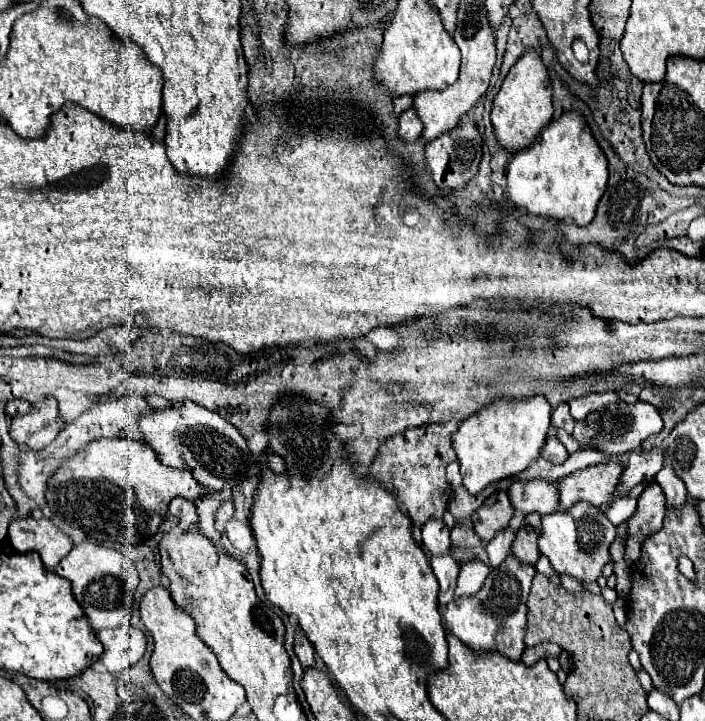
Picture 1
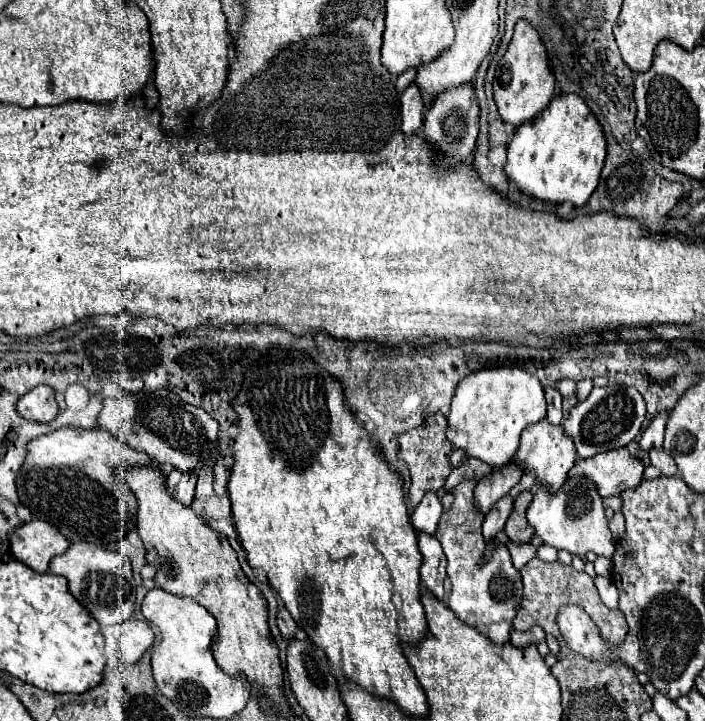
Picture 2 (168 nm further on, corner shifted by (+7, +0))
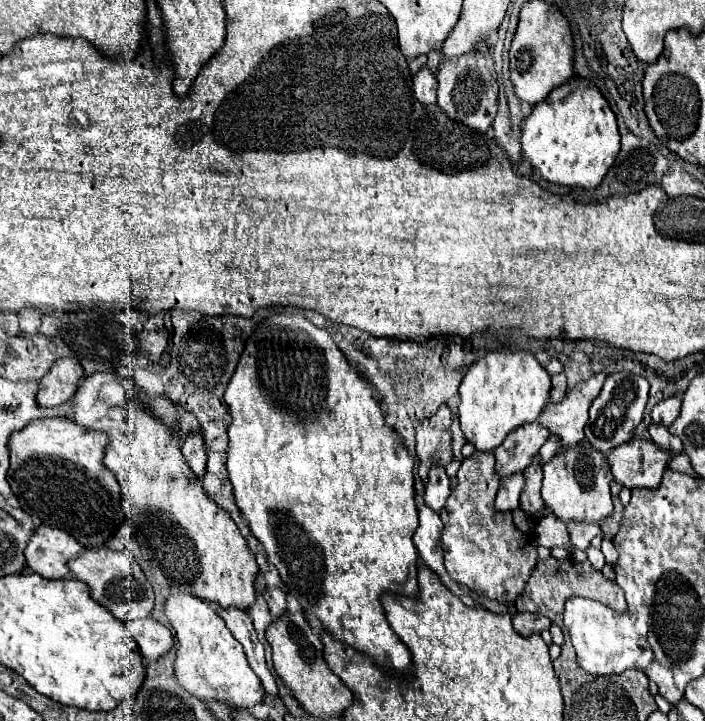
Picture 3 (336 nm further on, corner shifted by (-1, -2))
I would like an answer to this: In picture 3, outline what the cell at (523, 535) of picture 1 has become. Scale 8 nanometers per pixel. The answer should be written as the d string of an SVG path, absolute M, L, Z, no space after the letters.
M537 454L533 462L525 470L525 488L521 492L521 510L525 510L529 516L535 516L543 508L543 498L541 498L541 456Z

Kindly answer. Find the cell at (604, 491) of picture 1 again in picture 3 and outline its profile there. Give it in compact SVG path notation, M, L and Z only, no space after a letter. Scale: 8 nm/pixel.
M633 438L611 450L607 462L615 480L627 488L655 488L673 454L661 450L653 440Z

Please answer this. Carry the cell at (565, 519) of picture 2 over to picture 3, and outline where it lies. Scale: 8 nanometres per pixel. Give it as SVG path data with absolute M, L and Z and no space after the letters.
M587 438L579 442L573 448L561 450L555 454L547 464L543 464L543 500L551 508L553 514L557 514L563 522L569 522L573 518L577 520L589 520L601 524L601 518L611 514L611 494L609 494L609 482L613 480L611 468L605 462L605 454L595 450Z

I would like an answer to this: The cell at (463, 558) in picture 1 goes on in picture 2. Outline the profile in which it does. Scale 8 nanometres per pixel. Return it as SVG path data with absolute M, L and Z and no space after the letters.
M465 480L453 490L455 502L451 512L443 514L435 532L435 538L441 542L443 552L447 556L447 575L451 578L453 590L447 598L447 608L455 612L455 616L479 630L493 644L503 646L509 642L509 632L513 628L513 618L519 612L523 600L523 584L519 570L513 568L509 550L505 546L497 546L491 560L483 562L485 542L483 542L481 518L471 510L473 488L477 482Z

